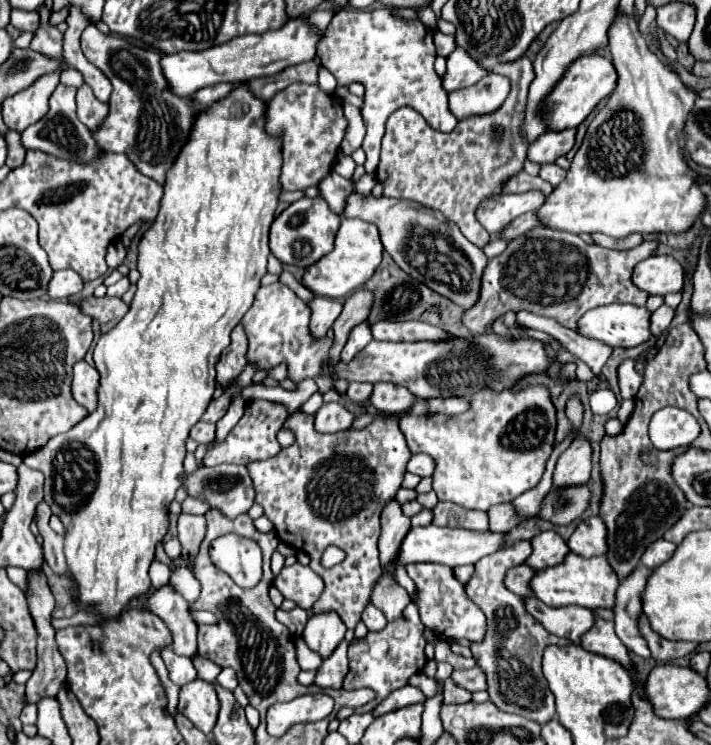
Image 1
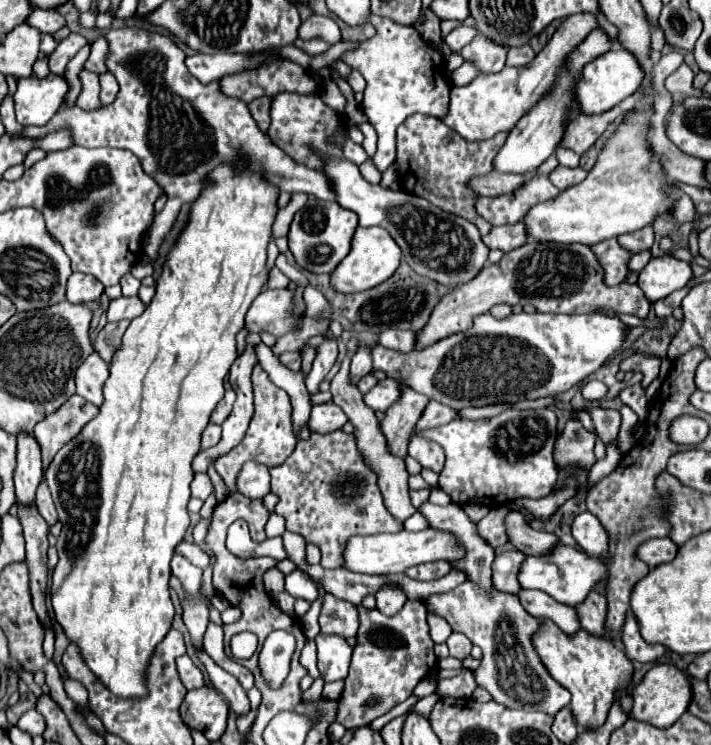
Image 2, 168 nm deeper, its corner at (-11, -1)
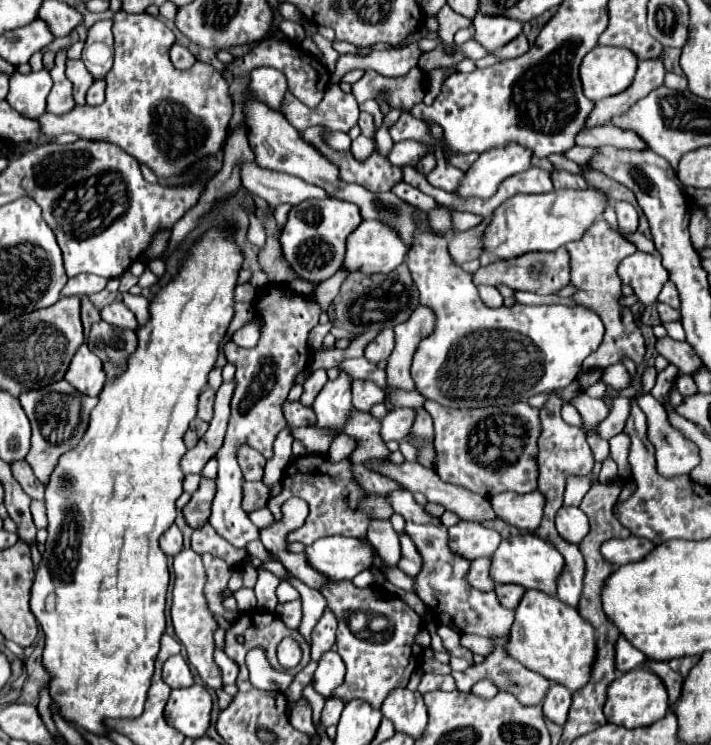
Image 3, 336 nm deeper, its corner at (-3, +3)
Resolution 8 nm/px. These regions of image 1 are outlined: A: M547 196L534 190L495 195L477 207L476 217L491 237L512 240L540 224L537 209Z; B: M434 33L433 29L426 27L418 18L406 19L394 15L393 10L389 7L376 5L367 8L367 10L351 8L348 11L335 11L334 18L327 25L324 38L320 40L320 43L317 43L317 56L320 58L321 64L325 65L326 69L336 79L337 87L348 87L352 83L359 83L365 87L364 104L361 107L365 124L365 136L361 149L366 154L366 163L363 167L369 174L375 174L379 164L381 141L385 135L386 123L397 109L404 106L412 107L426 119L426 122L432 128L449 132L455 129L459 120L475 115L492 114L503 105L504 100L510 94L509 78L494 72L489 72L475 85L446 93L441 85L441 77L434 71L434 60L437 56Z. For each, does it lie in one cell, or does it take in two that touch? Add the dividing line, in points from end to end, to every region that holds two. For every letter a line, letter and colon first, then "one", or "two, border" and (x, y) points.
A: two, border (536, 210), (519, 214), (497, 234), (498, 236)
B: two, border (449, 93), (447, 95), (448, 109), (458, 120)

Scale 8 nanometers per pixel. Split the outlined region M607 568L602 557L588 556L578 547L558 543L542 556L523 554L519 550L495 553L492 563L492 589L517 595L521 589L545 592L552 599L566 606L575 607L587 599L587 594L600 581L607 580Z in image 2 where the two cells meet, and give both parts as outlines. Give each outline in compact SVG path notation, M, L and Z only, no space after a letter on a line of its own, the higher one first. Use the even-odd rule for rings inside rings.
M558 543L542 556L526 555L521 563L518 582L522 589L545 592L566 606L575 607L587 599L587 594L600 581L607 580L607 568L602 557L588 556L578 547Z
M505 550L495 553L492 563L492 589L517 595L522 589L518 582L521 563L526 554L519 550Z

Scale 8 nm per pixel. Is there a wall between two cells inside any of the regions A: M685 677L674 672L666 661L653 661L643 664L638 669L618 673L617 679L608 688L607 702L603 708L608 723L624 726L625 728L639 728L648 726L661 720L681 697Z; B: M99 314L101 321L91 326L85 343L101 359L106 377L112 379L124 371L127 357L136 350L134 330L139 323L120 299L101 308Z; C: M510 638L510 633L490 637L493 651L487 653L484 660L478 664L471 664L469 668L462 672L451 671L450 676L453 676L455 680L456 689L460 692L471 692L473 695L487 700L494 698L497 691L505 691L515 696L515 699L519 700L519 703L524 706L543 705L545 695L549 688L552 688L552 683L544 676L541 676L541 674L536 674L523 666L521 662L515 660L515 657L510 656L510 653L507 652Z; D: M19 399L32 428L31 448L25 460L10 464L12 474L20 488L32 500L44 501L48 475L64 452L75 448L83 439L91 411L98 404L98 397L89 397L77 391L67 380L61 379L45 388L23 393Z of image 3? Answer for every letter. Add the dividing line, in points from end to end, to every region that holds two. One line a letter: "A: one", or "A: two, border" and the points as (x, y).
A: two, border (642, 666), (652, 671), (662, 681), (670, 705)
B: two, border (101, 319), (117, 325), (133, 330)
C: two, border (498, 690), (489, 680), (481, 679), (470, 689), (471, 691)
D: two, border (26, 460), (34, 475), (44, 485)

